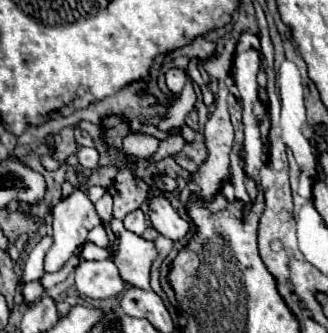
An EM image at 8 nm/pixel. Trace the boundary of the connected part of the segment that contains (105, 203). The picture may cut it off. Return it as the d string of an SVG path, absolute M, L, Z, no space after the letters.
M106 193L102 198L100 198L95 204L96 212L98 213L100 219L103 221L102 225L106 229L109 238L109 248L113 245L115 236L110 228L110 221L113 219L113 197Z

